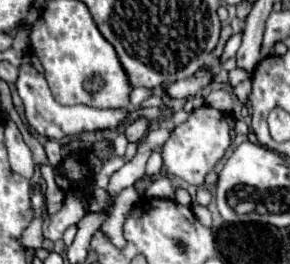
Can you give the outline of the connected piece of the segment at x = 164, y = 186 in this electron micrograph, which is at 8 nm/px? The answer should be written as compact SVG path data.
M168 175L156 177L156 179L152 181L152 185L148 187L148 191L146 191L146 197L174 199L174 189L172 189L172 185L170 185L170 177L168 177Z

